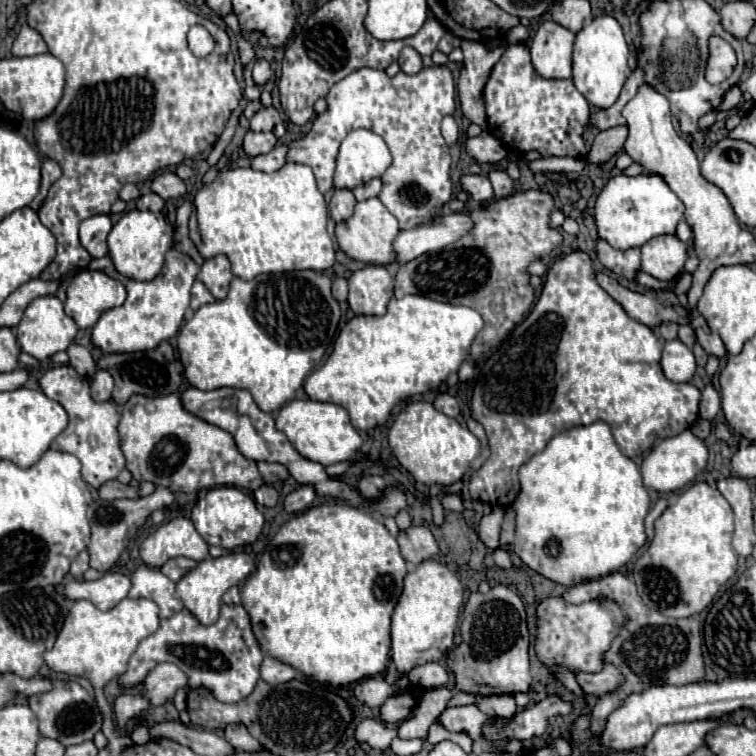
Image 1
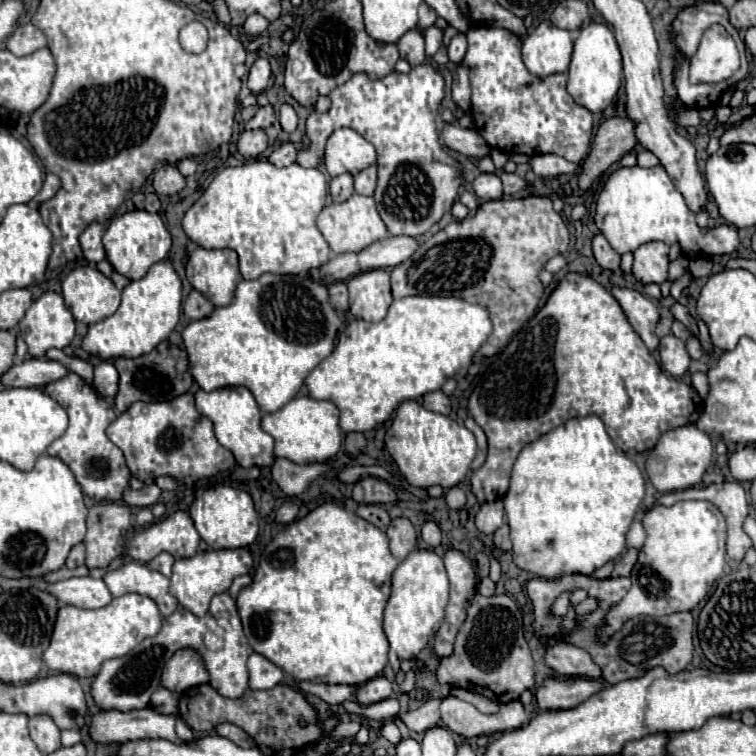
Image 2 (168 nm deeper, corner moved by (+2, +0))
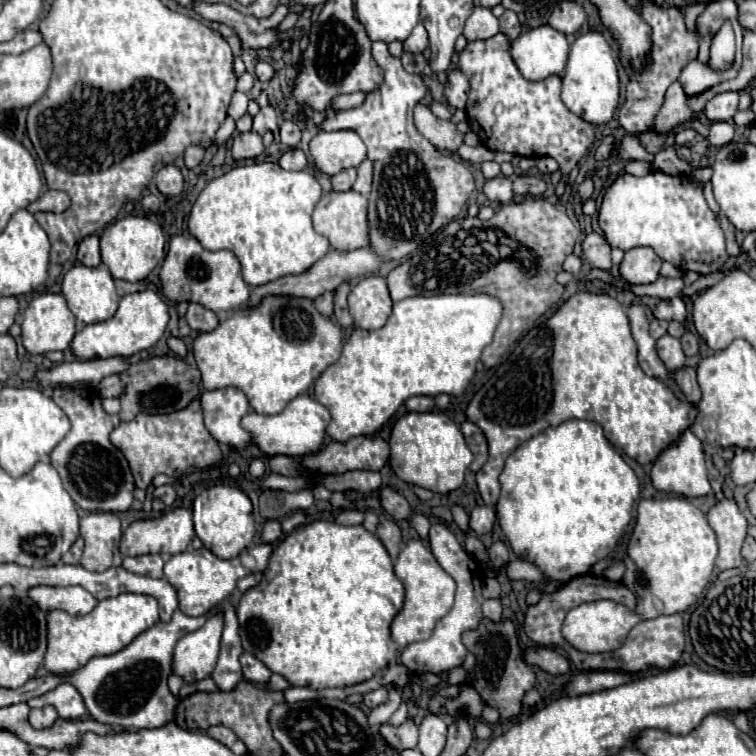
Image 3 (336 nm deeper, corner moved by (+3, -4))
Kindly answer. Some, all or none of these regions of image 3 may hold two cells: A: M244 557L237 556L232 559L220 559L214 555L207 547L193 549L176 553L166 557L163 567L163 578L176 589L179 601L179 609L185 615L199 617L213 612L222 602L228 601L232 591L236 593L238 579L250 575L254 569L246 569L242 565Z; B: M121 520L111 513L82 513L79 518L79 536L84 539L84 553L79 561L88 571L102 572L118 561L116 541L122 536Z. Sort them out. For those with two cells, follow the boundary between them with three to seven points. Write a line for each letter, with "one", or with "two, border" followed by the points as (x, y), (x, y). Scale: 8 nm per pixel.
A: one
B: one

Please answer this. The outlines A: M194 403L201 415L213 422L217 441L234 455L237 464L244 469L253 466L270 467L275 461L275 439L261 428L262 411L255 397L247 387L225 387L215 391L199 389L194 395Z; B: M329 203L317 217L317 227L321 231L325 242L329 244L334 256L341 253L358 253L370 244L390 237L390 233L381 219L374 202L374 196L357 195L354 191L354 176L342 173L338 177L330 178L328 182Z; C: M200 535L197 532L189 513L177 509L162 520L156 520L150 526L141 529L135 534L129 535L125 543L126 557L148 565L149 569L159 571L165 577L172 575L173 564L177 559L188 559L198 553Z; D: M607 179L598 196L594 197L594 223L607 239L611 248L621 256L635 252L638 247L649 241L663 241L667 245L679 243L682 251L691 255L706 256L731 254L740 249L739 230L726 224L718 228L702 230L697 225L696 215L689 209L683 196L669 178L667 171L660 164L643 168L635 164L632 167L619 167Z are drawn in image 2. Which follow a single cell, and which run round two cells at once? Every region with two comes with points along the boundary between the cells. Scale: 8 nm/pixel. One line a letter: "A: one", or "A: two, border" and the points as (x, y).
A: one
B: two, border (354, 194), (343, 202), (334, 203), (329, 201)
C: two, border (175, 560), (168, 552), (163, 551), (145, 563)
D: one

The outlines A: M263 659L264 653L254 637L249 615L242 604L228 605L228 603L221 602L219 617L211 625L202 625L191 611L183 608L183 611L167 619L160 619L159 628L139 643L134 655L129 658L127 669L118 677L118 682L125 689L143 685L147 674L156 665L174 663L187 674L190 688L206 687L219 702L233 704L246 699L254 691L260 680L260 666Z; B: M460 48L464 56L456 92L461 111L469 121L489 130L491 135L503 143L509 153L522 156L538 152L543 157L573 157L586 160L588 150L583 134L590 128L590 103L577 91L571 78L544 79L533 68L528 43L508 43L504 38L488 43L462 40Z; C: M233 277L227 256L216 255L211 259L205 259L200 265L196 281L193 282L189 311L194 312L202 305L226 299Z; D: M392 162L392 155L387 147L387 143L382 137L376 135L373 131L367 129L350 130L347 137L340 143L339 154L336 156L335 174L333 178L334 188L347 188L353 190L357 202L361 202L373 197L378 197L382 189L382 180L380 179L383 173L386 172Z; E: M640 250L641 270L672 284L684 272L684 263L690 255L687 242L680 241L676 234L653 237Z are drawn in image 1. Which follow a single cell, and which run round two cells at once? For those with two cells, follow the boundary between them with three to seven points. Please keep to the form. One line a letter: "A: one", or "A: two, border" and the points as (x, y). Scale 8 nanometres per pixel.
A: one
B: two, border (484, 44), (488, 49), (497, 47), (503, 49), (490, 68), (481, 93), (487, 129)
C: two, border (196, 280), (198, 279), (216, 299)
D: two, border (379, 178), (373, 177), (360, 183), (353, 189)
E: one

